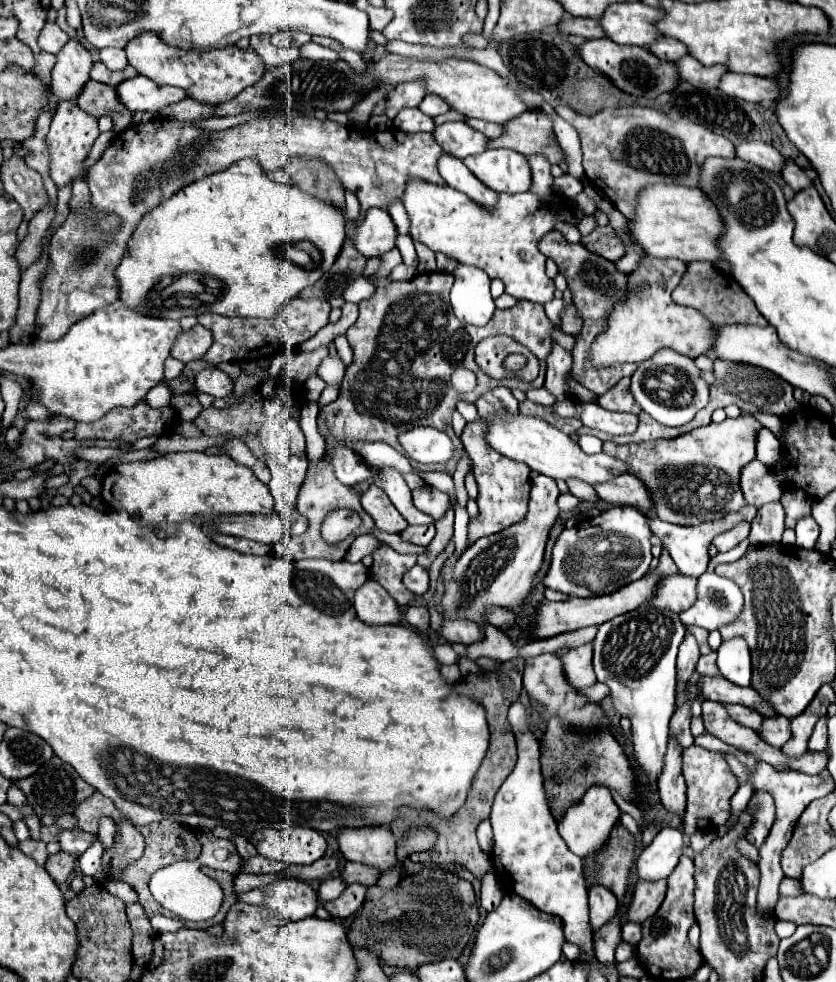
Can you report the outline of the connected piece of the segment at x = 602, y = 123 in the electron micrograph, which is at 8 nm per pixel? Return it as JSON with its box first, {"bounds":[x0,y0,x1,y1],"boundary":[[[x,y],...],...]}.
{"bounds":[556,105,734,219],"boundary":[[[568,105],[556,107],[556,113],[572,123],[580,135],[584,151],[584,171],[614,207],[628,219],[636,193],[652,183],[678,183],[686,187],[698,185],[700,165],[708,155],[734,157],[734,145],[686,117],[670,119],[650,107],[616,107],[602,109],[596,115],[580,115]]]}

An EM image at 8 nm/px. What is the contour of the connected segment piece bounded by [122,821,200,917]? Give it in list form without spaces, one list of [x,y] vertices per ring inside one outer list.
[[[176,821],[152,823],[152,825],[148,825],[148,827],[144,827],[142,833],[144,833],[144,837],[146,837],[146,851],[144,851],[144,855],[142,855],[136,863],[132,863],[132,865],[124,871],[122,881],[130,883],[130,885],[138,891],[138,901],[140,901],[140,905],[146,909],[148,915],[152,915],[152,913],[162,913],[162,915],[166,915],[166,917],[176,917],[176,915],[168,913],[168,909],[164,909],[164,907],[152,897],[152,893],[150,893],[150,889],[148,889],[148,881],[150,881],[152,873],[156,873],[158,869],[166,867],[168,863],[174,863],[174,861],[180,861],[180,859],[196,859],[196,857],[200,855],[200,843],[198,843],[198,839],[196,839],[196,835],[194,835],[192,829],[188,829],[186,825],[180,825],[180,823],[176,823]]]

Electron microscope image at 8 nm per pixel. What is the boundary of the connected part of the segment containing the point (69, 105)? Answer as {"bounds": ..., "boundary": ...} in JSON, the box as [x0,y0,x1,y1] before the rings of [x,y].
{"bounds":[46,99,100,187],"boundary":[[[60,99],[56,103],[50,131],[46,135],[46,145],[48,145],[48,153],[50,153],[50,177],[58,187],[62,187],[82,175],[82,161],[88,155],[88,151],[98,135],[100,135],[98,119],[90,113],[84,113],[76,105],[76,101],[62,101]]]}

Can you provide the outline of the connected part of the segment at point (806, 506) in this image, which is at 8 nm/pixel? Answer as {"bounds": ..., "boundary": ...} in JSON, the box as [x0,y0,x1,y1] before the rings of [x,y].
{"bounds":[782,489,812,529],"boundary":[[[794,489],[794,491],[786,491],[782,495],[782,505],[786,509],[785,527],[794,529],[796,521],[804,515],[810,515],[810,507],[812,507],[812,499],[802,491],[802,489]]]}

